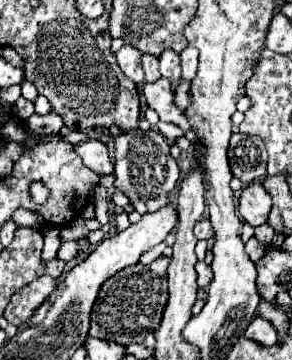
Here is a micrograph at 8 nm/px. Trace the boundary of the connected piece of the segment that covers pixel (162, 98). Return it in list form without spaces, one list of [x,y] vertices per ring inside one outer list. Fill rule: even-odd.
[[[158,79],[156,83],[144,85],[144,97],[148,107],[158,113],[160,121],[176,123],[178,127],[180,123],[188,125],[188,119],[182,115],[184,111],[174,103],[174,89],[168,79]]]

